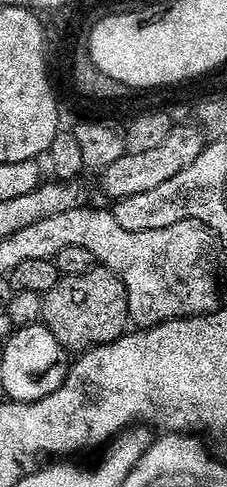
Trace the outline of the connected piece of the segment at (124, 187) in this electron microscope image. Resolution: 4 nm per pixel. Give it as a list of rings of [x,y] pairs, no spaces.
[[[173,125],[172,131],[162,140],[162,144],[157,144],[154,148],[149,148],[146,152],[125,152],[114,160],[114,164],[104,167],[99,171],[100,190],[111,200],[119,200],[126,196],[138,196],[138,192],[150,192],[150,188],[158,188],[158,184],[163,184],[170,180],[170,176],[178,176],[182,168],[190,168],[194,160],[204,151],[206,145],[206,135],[199,125],[192,126]]]

